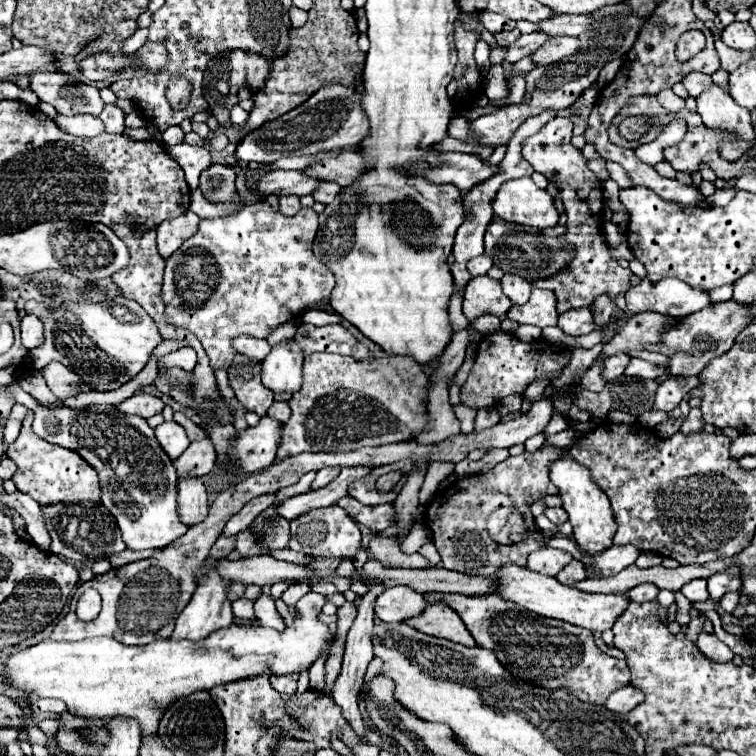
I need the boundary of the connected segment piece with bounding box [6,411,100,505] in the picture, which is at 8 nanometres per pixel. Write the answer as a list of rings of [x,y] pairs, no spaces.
[[[32,411],[26,415],[22,431],[18,439],[8,445],[6,455],[16,463],[16,473],[12,481],[18,491],[30,495],[40,505],[50,503],[80,503],[80,501],[98,501],[100,499],[100,485],[96,471],[76,453],[58,445],[52,445],[40,439],[32,431]]]

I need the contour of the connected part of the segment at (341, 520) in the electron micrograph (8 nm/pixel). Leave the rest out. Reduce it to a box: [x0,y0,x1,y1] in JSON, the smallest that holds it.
[288,505,362,557]

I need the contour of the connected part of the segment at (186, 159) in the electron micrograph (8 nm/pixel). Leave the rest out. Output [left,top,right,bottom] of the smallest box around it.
[168,143,212,189]

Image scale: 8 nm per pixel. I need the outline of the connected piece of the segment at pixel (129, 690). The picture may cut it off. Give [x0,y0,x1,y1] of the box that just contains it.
[6,591,336,735]

